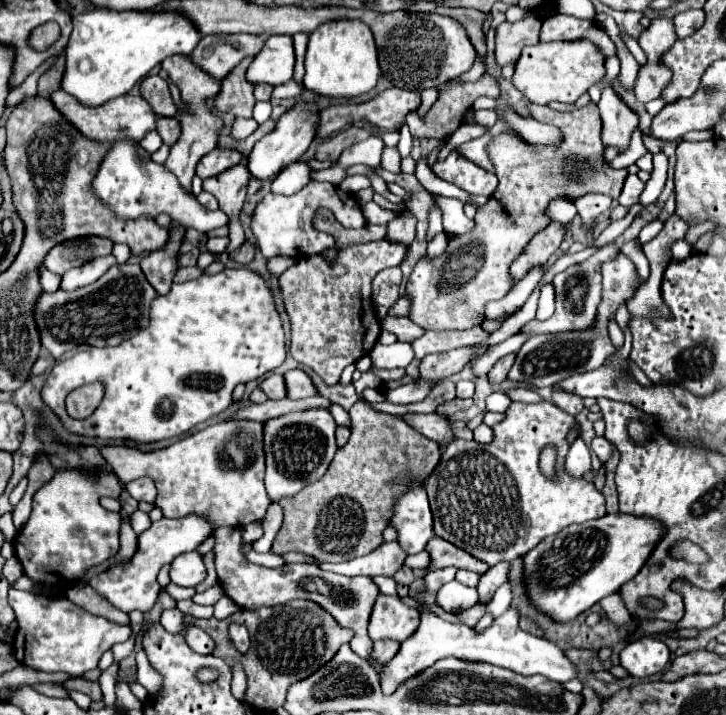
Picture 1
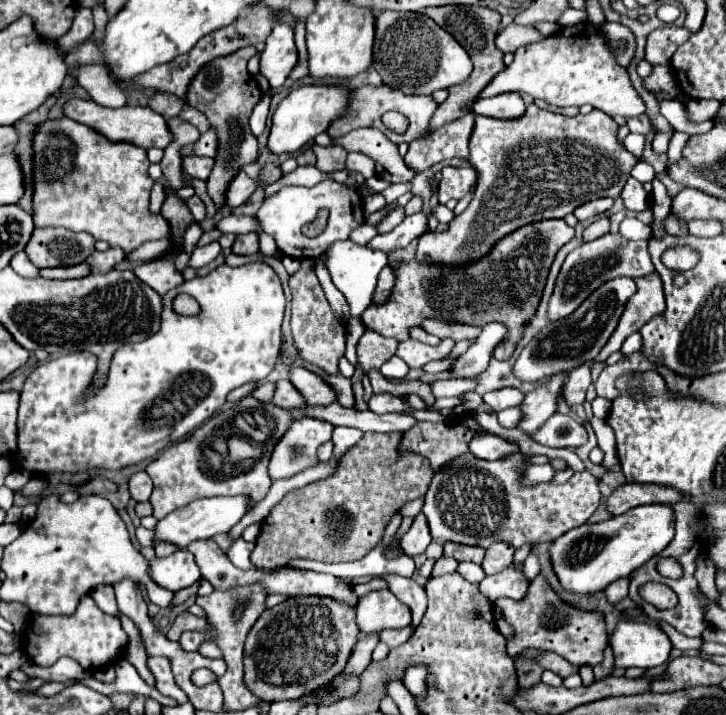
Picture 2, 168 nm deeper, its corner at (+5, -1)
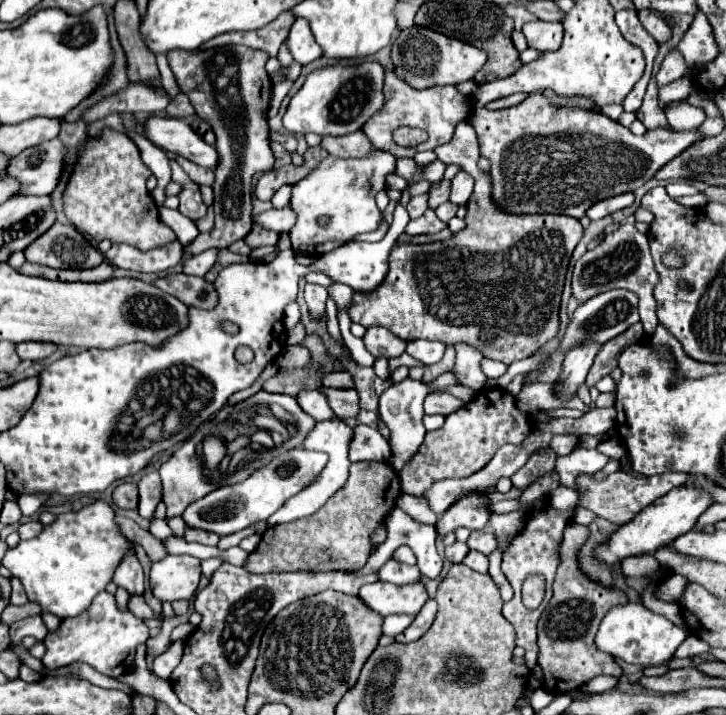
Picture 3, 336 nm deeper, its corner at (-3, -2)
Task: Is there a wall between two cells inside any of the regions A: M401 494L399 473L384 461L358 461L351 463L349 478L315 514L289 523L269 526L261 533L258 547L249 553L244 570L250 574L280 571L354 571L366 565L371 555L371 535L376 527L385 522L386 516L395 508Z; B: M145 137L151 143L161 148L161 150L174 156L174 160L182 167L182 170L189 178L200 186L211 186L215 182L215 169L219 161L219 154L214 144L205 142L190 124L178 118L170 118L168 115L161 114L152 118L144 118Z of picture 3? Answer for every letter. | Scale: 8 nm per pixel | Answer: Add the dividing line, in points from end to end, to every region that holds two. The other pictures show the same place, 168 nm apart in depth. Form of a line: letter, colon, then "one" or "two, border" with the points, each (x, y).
A: one
B: two, border (174, 156), (185, 157), (204, 167), (214, 169)

